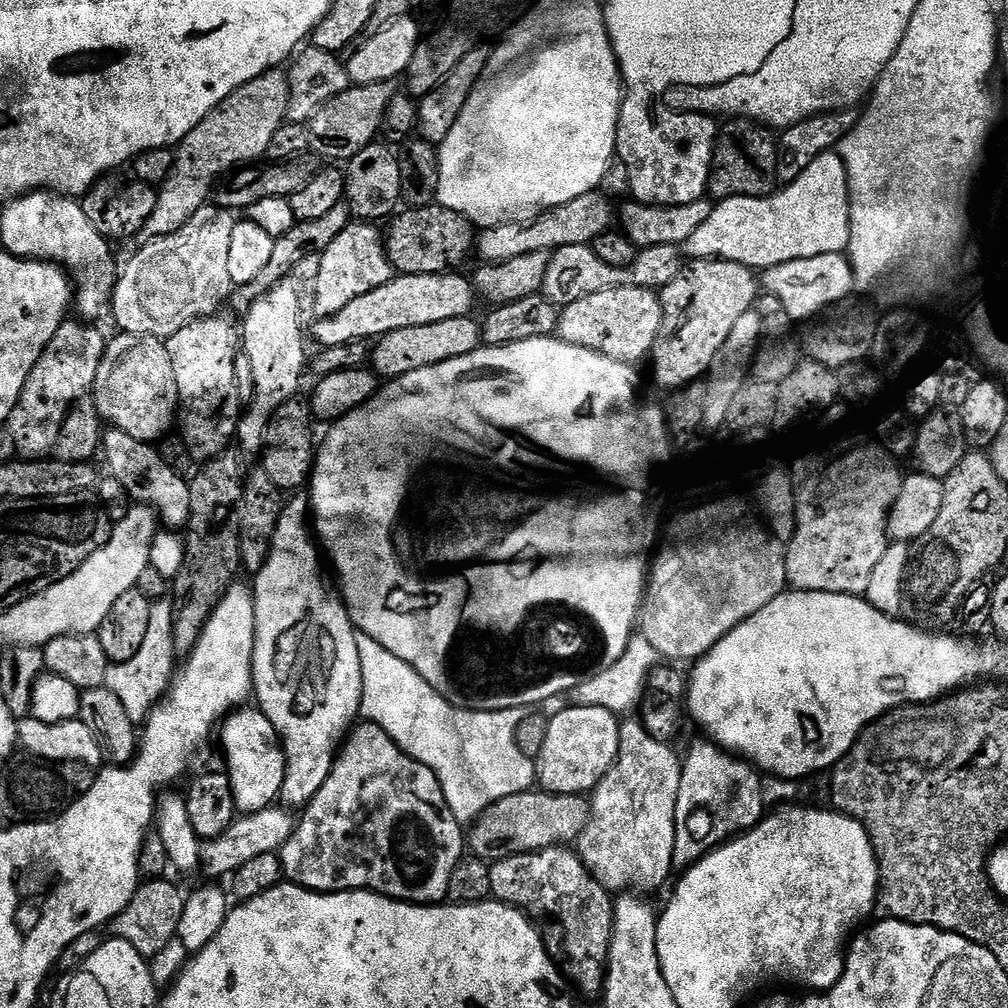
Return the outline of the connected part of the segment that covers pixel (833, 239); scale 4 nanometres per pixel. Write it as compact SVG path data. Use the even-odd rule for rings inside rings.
M801 179L794 184L783 185L771 196L749 196L744 204L744 232L740 232L741 198L726 198L713 207L710 218L690 234L686 252L692 260L729 260L740 262L753 270L770 266L782 266L782 262L794 262L798 258L818 258L818 254L843 253L850 238L850 222L846 218L848 197L843 183L827 184L824 180Z

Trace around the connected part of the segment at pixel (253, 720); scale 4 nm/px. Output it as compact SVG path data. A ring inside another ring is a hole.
M245 706L239 710L233 711L231 715L223 721L222 729L224 733L221 734L220 740L224 743L224 756L228 759L228 768L226 767L226 775L230 783L232 783L232 793L236 799L236 807L241 813L251 814L253 812L261 812L264 808L271 808L277 803L280 791L282 790L282 782L284 781L284 775L286 774L286 762L284 761L284 750L282 747L282 741L280 735L274 730L274 726L270 722L270 718L266 718L266 714L261 712L259 707Z

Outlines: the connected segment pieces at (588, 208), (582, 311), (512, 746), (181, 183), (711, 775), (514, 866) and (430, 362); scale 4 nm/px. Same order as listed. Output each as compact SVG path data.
M603 191L587 192L562 206L547 208L539 216L527 222L500 224L496 228L485 228L476 237L475 251L480 252L480 260L490 264L501 264L510 258L520 258L522 254L552 252L562 246L592 244L614 224L613 201Z
M631 284L598 290L598 294L586 294L586 298L578 298L578 302L563 305L556 332L561 340L590 348L623 364L636 366L643 356L644 359L651 357L663 317L664 308L659 295L651 288L639 288Z
M357 631L356 641L364 675L360 716L369 724L382 726L401 750L436 772L442 794L462 826L475 824L494 802L529 791L537 783L533 757L522 754L516 741L521 709L477 712L456 708L447 696L433 690L422 674L378 646L374 638Z
M279 67L271 68L258 78L246 82L246 86L234 90L234 94L227 96L213 112L206 114L206 118L202 118L202 122L198 122L198 126L194 126L194 130L190 130L190 134L186 134L186 138L181 140L175 149L174 170L170 170L163 184L159 185L154 214L150 214L143 235L148 240L157 240L174 234L174 230L182 230L182 226L186 226L186 222L190 222L190 218L194 218L194 214L198 214L198 210L202 210L213 199L214 189L229 173L267 157L274 133L287 121L289 106L288 73L283 67Z
M707 738L693 746L682 760L682 782L674 810L673 869L687 870L709 852L755 828L766 815L762 776L747 760L725 752Z
M553 846L530 854L502 858L490 867L490 890L495 899L504 904L512 904L533 917L544 916L549 912L564 927L564 948L568 951L566 972L571 983L575 987L577 984L588 996L599 997L603 993L604 977L608 971L608 951L612 941L614 896L596 881L594 874L582 862L579 852L568 846Z
M475 315L462 318L446 318L446 322L434 322L431 326L409 326L403 330L390 330L390 334L379 337L370 348L370 367L385 381L397 380L410 374L410 370L422 370L426 366L438 366L438 362L450 362L450 358L462 358L482 346L482 324Z

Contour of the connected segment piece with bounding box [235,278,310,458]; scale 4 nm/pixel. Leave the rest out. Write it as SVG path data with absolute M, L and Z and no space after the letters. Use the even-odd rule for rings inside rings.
M289 278L287 280L283 280L282 282L278 282L278 286L274 286L274 290L270 290L266 294L262 296L262 298L258 298L258 302L254 302L254 306L250 308L248 313L243 315L242 320L244 320L244 328L242 324L242 352L249 356L251 369L254 372L254 395L251 401L246 404L246 407L243 409L241 418L239 422L236 424L236 434L235 439L240 440L240 445L238 445L239 451L243 453L245 457L251 458L251 456L259 457L261 453L263 453L265 444L268 443L268 431L270 430L270 418L274 418L274 414L278 414L278 406L282 406L286 402L290 402L291 400L297 399L298 393L296 392L300 388L300 383L304 380L304 372L306 376L306 369L310 364L310 351L308 352L308 348L304 345L304 336L306 340L306 320L304 324L304 316L306 316L306 310L302 306L302 302L300 301L300 286L299 283L295 279Z

